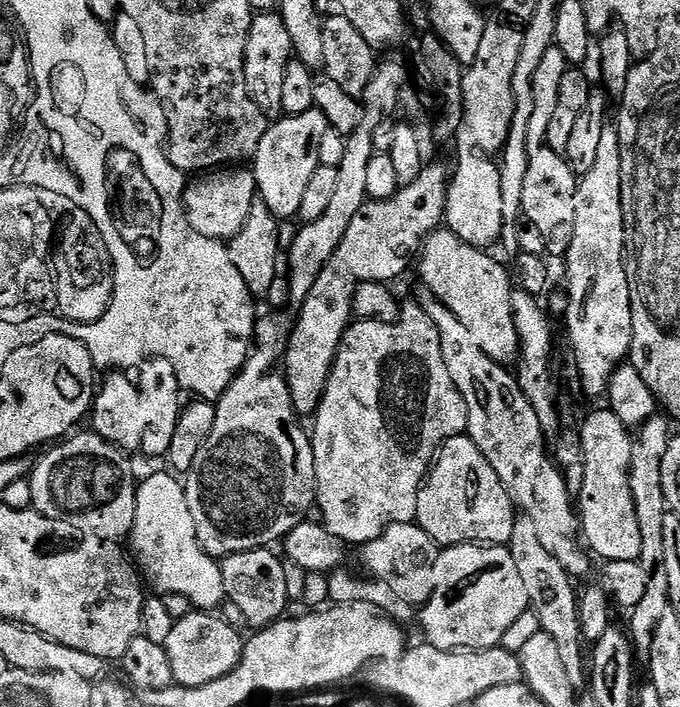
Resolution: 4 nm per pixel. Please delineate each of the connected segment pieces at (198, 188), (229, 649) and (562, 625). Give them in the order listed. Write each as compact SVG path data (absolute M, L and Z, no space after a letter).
M246 168L215 173L198 184L192 183L185 189L184 209L188 224L202 237L226 242L241 231L251 208L258 198L256 176Z
M214 614L208 618L189 616L177 621L171 630L165 649L169 657L174 682L185 688L199 689L236 671L242 662L244 638L228 623Z
M527 518L517 519L514 534L511 535L511 542L508 545L509 552L514 558L514 564L518 569L518 574L522 577L522 584L526 586L529 600L529 609L538 618L541 631L546 632L558 649L562 666L566 668L566 674L574 688L585 685L586 672L582 670L584 662L582 660L582 646L584 642L581 637L579 622L579 597L574 590L573 579L567 574L557 558L550 554L540 544L534 524Z

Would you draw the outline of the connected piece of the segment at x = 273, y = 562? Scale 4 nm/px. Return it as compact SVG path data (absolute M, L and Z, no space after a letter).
M268 548L227 556L221 563L227 603L233 604L256 630L267 628L285 615L288 608L288 574L281 560Z

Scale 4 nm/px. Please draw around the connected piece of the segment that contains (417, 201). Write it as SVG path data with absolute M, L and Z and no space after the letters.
M425 163L420 177L410 185L401 187L396 195L389 200L369 199L362 205L350 222L345 237L342 238L333 257L322 269L314 288L303 304L299 305L300 317L295 317L291 336L288 337L286 355L283 357L283 371L286 373L292 411L297 417L315 417L320 410L320 403L324 401L324 391L328 380L332 376L332 367L336 361L336 351L354 320L353 297L357 288L363 281L372 281L376 284L387 285L390 280L396 280L408 268L408 263L417 259L418 253L423 249L427 239L445 223L447 210L447 196L450 181L450 172L440 164Z

